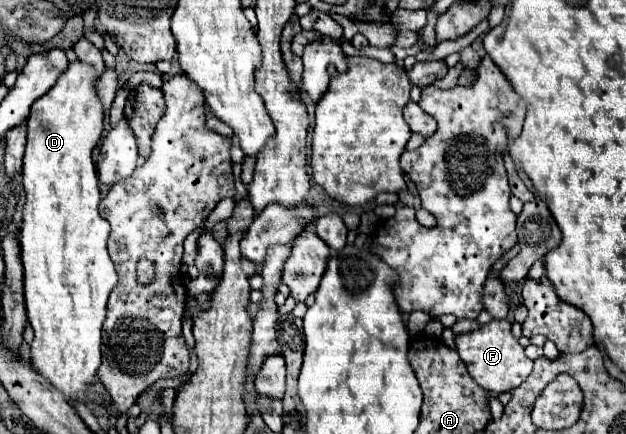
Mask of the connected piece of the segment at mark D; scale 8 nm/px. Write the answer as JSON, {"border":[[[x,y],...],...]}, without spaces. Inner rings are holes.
{"border":[[[81,61],[69,63],[69,69],[63,73],[63,77],[57,81],[55,87],[51,87],[43,97],[39,97],[33,107],[31,107],[31,115],[27,119],[27,149],[25,149],[25,159],[23,159],[23,189],[25,189],[25,205],[23,205],[23,223],[21,223],[21,259],[23,259],[23,267],[25,267],[25,307],[27,307],[27,317],[29,323],[35,331],[33,343],[29,347],[29,361],[31,367],[43,375],[57,391],[63,393],[63,397],[67,401],[79,399],[81,393],[87,393],[91,389],[93,377],[97,375],[97,369],[101,365],[101,327],[105,321],[105,307],[107,307],[107,297],[111,293],[111,289],[117,283],[117,273],[113,269],[113,261],[107,255],[107,237],[109,237],[109,223],[97,213],[97,205],[99,205],[99,181],[97,181],[97,173],[95,173],[95,165],[91,159],[91,151],[97,145],[101,131],[103,131],[103,107],[101,101],[95,93],[95,71],[87,65],[83,65]]]}

